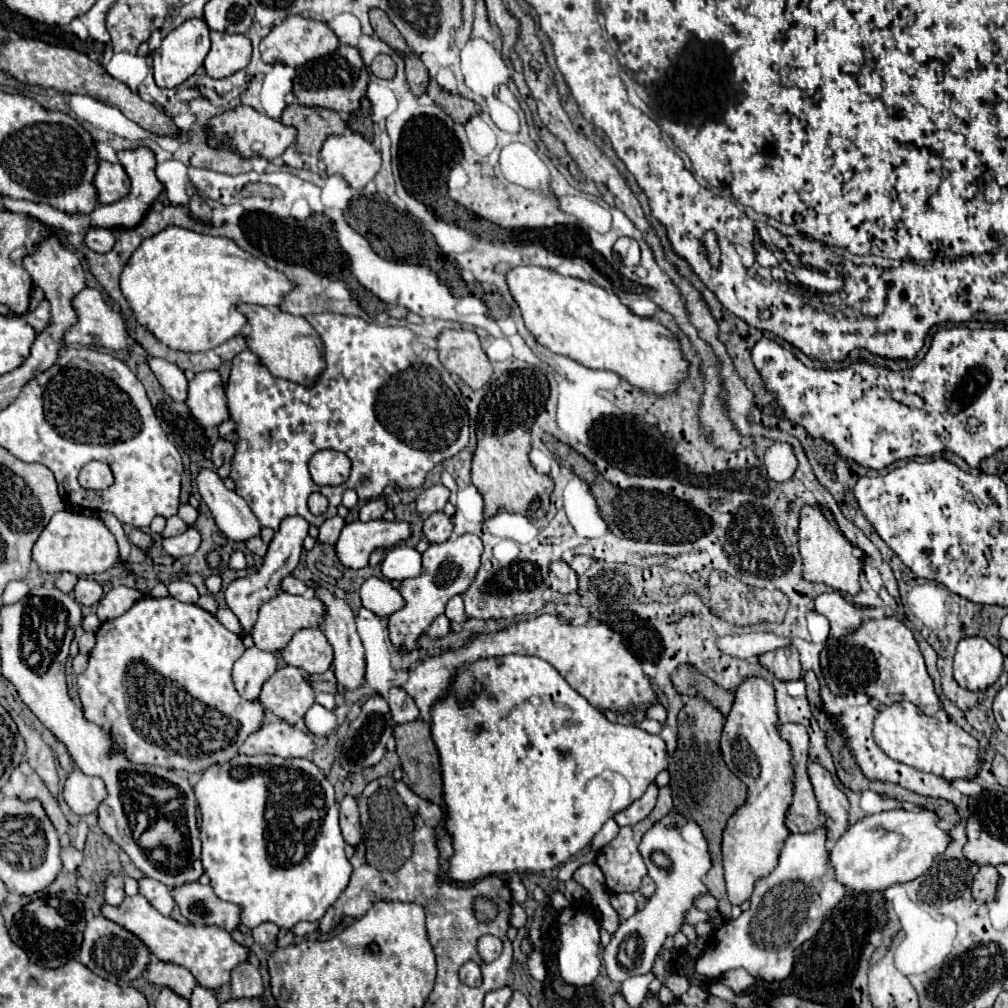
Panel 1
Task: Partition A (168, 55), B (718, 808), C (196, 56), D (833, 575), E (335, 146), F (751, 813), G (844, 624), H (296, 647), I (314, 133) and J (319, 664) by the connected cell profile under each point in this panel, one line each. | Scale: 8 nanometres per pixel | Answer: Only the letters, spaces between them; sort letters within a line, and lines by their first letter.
A C
B
D
E
F
G
H J
I

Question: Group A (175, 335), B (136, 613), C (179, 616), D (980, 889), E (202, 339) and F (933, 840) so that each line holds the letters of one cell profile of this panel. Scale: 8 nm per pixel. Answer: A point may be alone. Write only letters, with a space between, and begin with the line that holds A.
A E
B C
D
F

